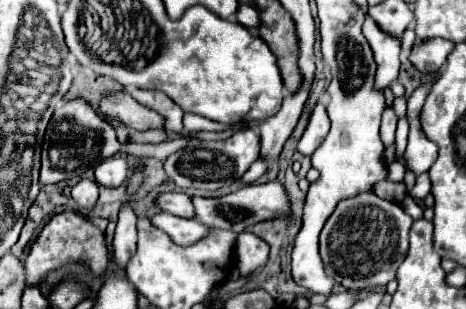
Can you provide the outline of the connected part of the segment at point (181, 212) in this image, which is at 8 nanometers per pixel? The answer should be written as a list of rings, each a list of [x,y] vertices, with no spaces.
[[[163,193],[159,197],[159,207],[161,207],[161,211],[169,211],[177,217],[187,217],[187,219],[195,217],[193,201],[185,193]]]

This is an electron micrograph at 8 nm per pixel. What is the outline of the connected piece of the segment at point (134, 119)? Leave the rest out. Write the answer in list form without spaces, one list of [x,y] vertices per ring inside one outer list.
[[[113,93],[105,97],[99,105],[99,111],[109,119],[117,119],[137,131],[163,129],[165,125],[165,119],[157,111],[137,103],[129,93]]]

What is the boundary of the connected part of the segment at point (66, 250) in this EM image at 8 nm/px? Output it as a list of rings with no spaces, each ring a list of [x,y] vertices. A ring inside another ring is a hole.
[[[65,211],[55,215],[41,231],[37,241],[33,243],[27,259],[25,259],[25,271],[27,271],[27,285],[41,283],[43,275],[57,269],[59,265],[65,265],[69,261],[85,261],[95,275],[103,275],[107,267],[107,247],[105,247],[105,233],[99,231],[93,223],[77,215],[75,211]]]

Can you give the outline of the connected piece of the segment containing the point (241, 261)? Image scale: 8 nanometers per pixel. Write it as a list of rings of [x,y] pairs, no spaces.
[[[239,233],[237,237],[237,267],[243,277],[253,277],[263,269],[269,255],[269,245],[253,233]]]

